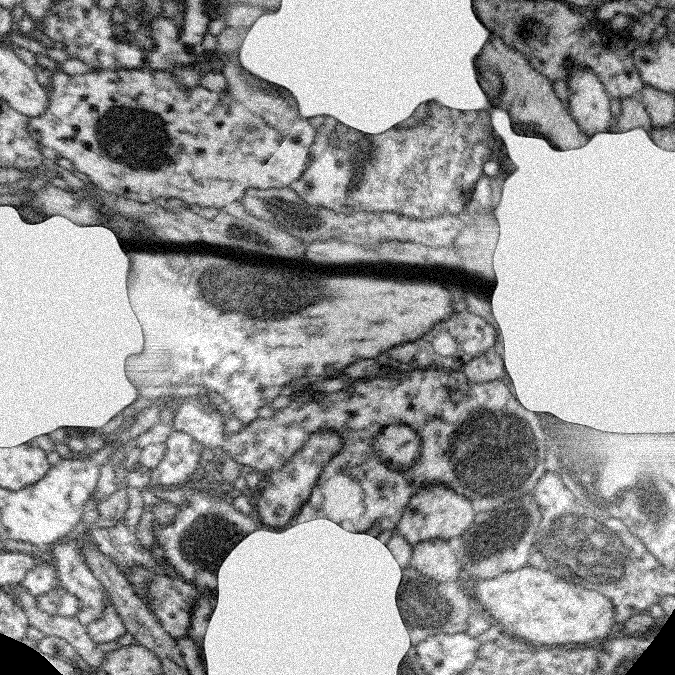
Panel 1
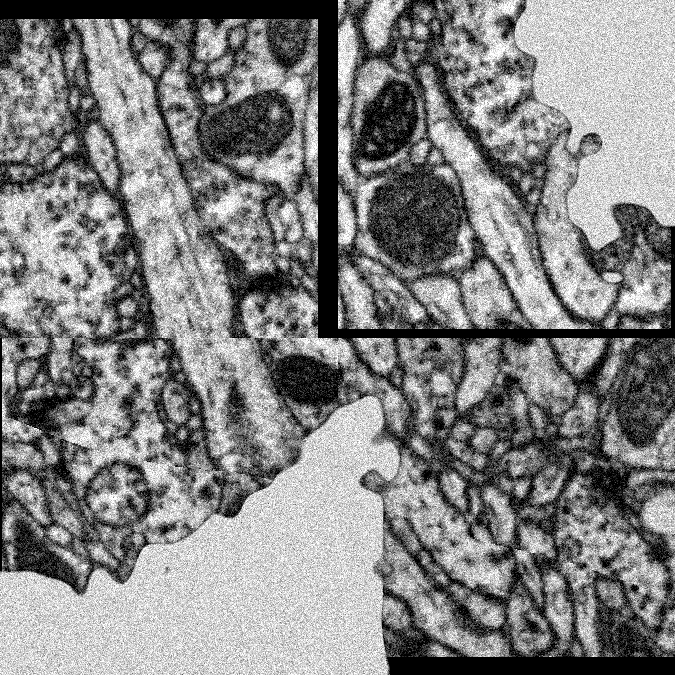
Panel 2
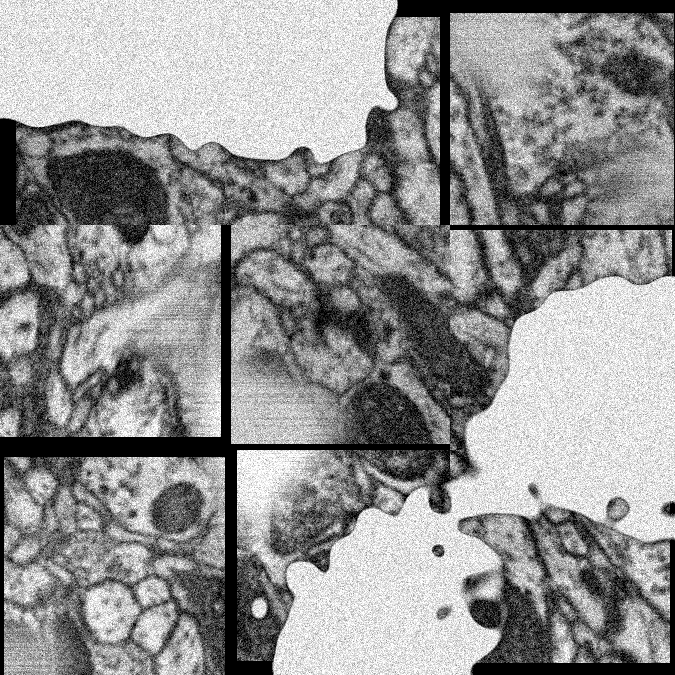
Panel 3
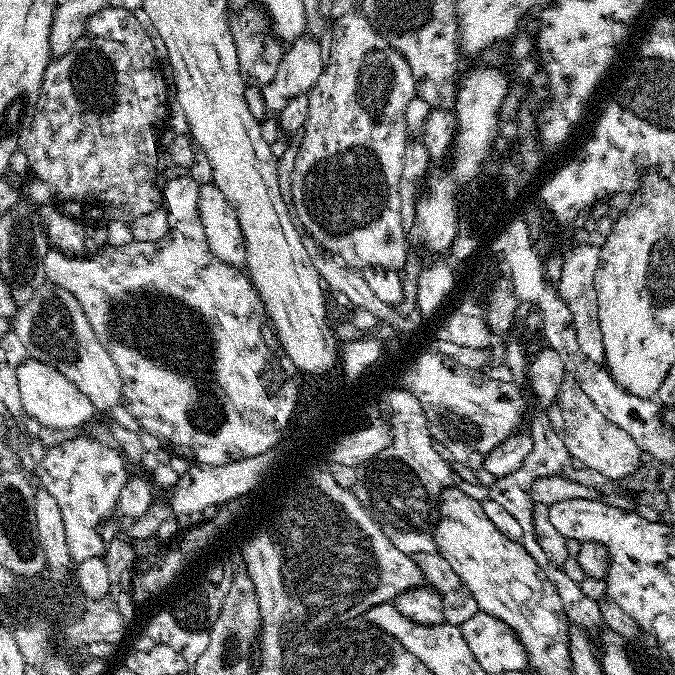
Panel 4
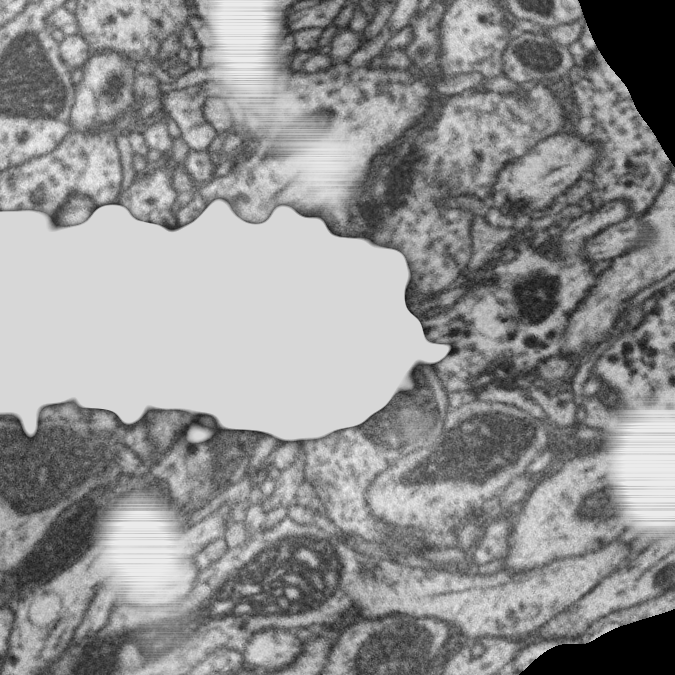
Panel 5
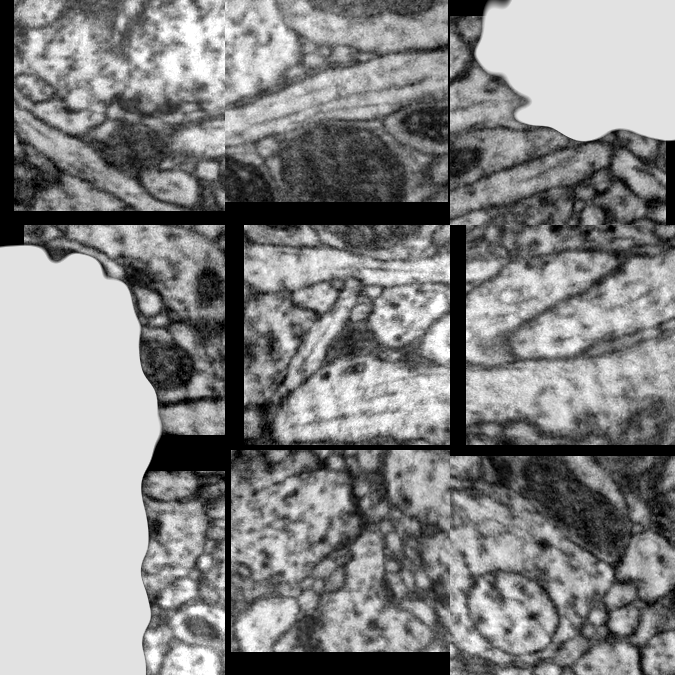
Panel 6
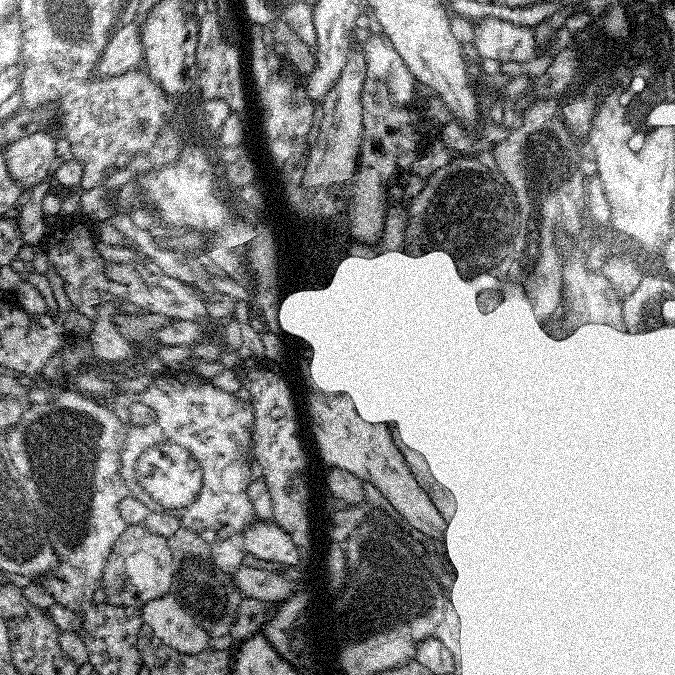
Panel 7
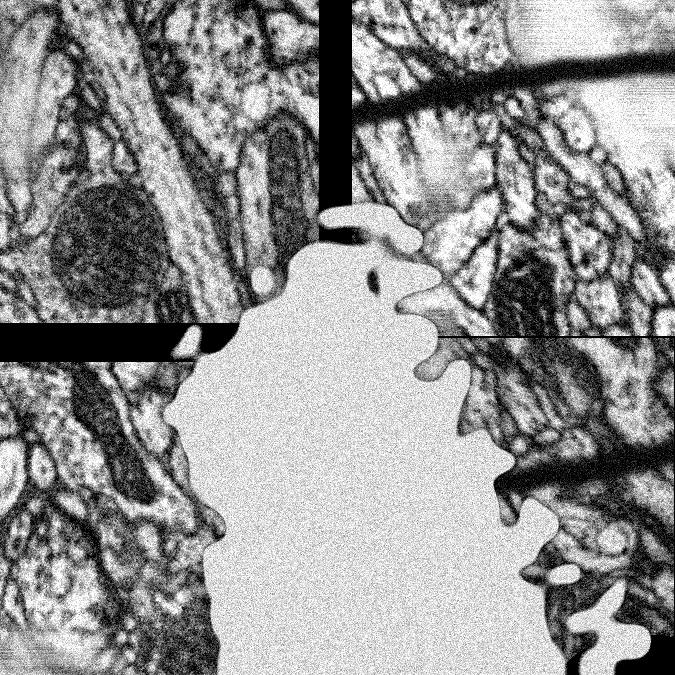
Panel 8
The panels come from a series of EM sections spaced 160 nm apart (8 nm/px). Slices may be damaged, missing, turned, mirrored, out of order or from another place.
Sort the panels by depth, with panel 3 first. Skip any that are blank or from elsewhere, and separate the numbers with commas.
3, 4, 2, 6, 8, 7, 5, 1

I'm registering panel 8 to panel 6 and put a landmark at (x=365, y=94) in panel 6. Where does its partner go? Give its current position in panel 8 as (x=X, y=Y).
(x=192, y=269)

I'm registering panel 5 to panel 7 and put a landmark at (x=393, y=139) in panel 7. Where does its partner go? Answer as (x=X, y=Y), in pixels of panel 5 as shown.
(x=468, y=342)

